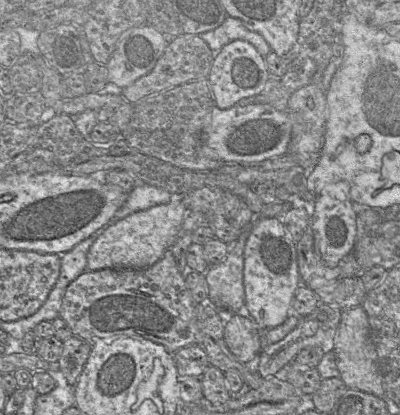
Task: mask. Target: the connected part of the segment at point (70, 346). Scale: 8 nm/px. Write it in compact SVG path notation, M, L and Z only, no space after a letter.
M75 335L63 343L59 366L69 385L77 385L91 349L92 346L87 341Z

